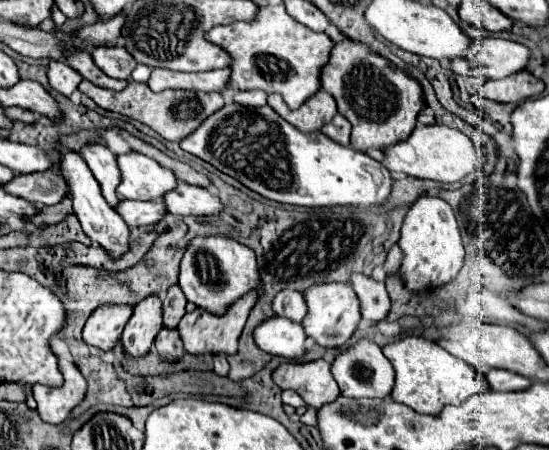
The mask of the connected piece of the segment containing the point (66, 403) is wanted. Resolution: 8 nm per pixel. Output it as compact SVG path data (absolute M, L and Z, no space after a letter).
M58 357L60 373L64 375L64 383L60 387L48 385L34 385L34 399L38 403L38 413L48 423L62 423L70 415L70 411L82 401L86 393L86 381L80 369Z

